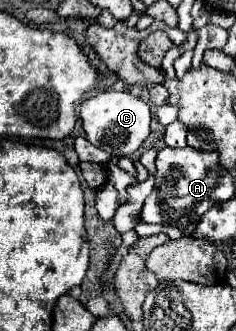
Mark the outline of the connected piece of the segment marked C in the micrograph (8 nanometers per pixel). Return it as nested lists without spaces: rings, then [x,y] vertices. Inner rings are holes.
[[[105,90],[93,98],[87,98],[81,104],[81,120],[83,120],[83,130],[87,134],[87,140],[113,154],[113,156],[131,156],[149,136],[149,124],[151,124],[151,108],[145,100],[133,96],[131,92],[115,92],[115,90]]]

